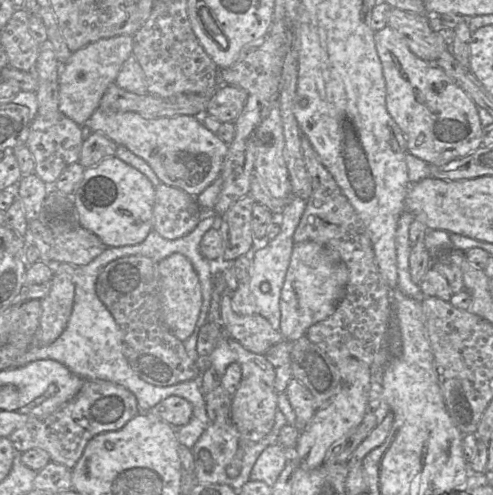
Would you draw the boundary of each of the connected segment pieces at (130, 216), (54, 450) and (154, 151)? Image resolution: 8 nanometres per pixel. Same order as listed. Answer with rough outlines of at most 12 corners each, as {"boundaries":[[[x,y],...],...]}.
{"boundaries":[[[111,156],[73,193],[81,226],[106,247],[153,231],[156,187]],[[85,379],[73,399],[10,434],[72,469],[94,436],[138,413],[135,396]],[[197,114],[88,118],[195,197],[220,176],[228,147]]]}

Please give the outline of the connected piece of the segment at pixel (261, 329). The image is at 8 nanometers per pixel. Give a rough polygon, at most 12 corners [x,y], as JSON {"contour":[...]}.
{"contour":[[221,295],[219,323],[246,350],[284,340],[261,315],[235,313]]}

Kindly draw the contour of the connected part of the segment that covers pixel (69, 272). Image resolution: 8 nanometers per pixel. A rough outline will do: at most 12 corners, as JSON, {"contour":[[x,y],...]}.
{"contour":[[53,264],[50,292],[41,300],[39,345],[67,326],[75,268]]}

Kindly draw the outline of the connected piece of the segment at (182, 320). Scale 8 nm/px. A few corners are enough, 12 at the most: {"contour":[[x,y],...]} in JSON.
{"contour":[[179,253],[158,262],[162,320],[184,341],[203,299],[198,274]]}

